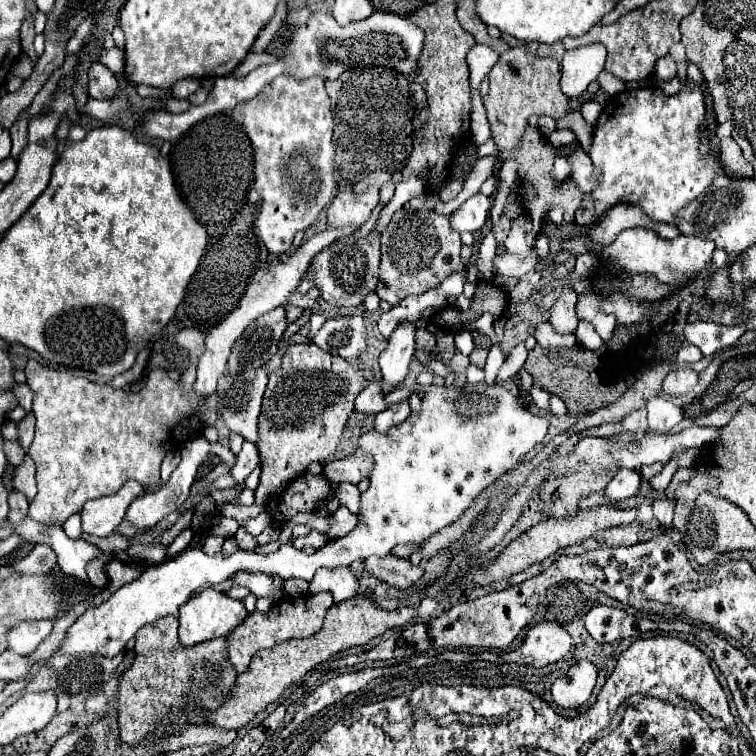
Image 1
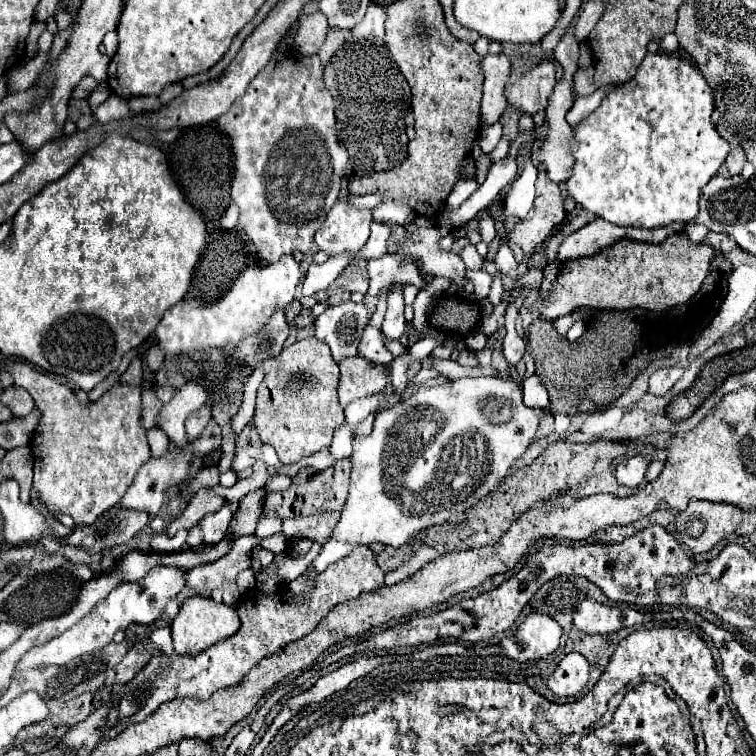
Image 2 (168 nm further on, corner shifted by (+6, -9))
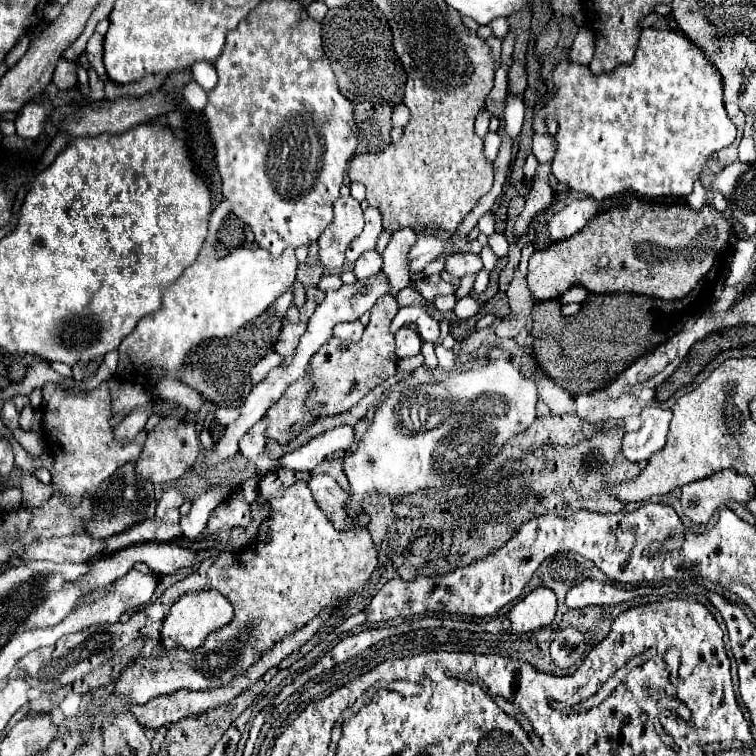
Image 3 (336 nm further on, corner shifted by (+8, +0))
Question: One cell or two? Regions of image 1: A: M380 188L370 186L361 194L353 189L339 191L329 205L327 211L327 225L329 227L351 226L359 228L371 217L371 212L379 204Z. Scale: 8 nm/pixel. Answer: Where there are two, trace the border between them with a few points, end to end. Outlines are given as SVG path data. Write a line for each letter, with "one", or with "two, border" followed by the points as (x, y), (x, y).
A: one

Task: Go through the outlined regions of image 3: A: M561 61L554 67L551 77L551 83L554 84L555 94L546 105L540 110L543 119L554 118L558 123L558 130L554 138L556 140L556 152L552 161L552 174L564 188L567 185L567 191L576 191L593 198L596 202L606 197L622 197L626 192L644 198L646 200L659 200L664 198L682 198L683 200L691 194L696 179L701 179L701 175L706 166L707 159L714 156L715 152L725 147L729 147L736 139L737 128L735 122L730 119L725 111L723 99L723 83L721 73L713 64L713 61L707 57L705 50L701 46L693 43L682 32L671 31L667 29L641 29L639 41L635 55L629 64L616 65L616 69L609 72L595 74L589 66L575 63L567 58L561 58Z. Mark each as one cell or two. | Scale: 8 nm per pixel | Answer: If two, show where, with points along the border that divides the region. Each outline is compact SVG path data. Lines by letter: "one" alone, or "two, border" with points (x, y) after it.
A: one

